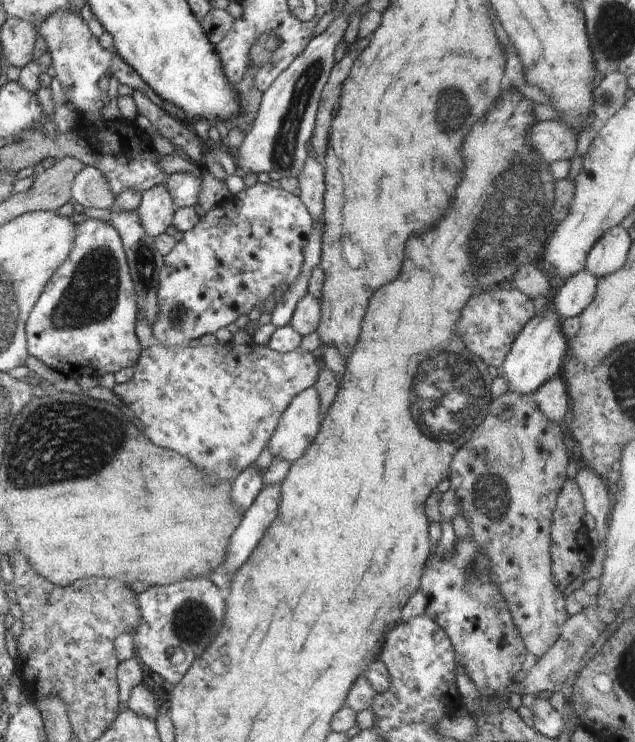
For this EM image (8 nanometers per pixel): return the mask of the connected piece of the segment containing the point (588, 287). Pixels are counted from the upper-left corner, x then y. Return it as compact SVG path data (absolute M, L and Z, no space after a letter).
M584 268L553 293L550 305L562 319L578 316L594 300L597 284L598 278Z

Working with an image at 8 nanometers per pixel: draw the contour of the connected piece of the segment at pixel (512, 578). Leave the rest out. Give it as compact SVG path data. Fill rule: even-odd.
M514 390L493 399L482 424L474 428L466 444L452 456L448 488L454 490L459 513L468 520L469 535L490 560L492 578L508 603L508 612L526 651L542 658L560 638L566 619L570 616L566 612L565 598L552 578L550 554L553 512L557 495L568 478L566 468L570 464L570 452L564 445L563 423L548 420L535 402L534 392L518 394Z

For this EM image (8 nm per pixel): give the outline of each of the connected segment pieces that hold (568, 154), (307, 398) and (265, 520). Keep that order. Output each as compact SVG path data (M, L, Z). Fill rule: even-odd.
M562 120L538 121L528 132L534 150L549 164L560 160L571 161L576 153L578 130Z
M315 386L296 394L282 414L276 432L267 444L273 458L282 458L290 463L300 458L314 442L321 421L320 396Z
M280 485L264 486L254 502L245 509L242 522L230 536L226 556L219 571L234 572L248 560L248 556L252 554L252 550L256 548L264 532L270 528L272 520L278 514L278 504L282 498Z

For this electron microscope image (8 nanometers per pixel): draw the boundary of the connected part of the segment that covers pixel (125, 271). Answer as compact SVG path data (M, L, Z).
M84 220L84 222L77 224L76 228L74 228L74 242L72 242L72 250L70 250L68 258L66 258L58 267L58 270L50 276L50 280L48 280L42 294L38 297L32 312L28 315L28 320L25 324L26 352L28 352L28 356L38 358L38 360L44 362L46 366L61 374L90 374L90 376L97 377L104 376L108 373L115 375L119 370L134 367L140 356L142 348L140 348L140 342L138 342L138 336L136 336L137 312L134 284L132 284L124 246L122 246L122 240L118 231L115 228L112 228L112 224L102 222L102 220Z

